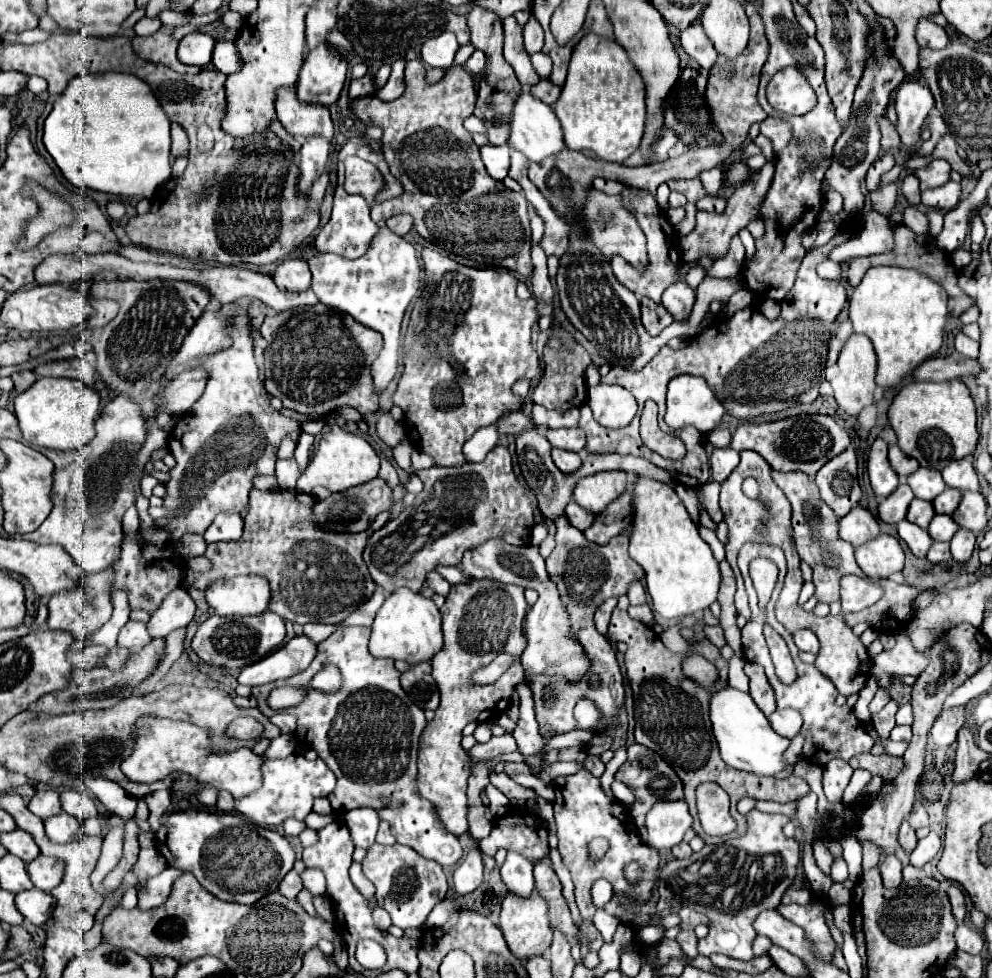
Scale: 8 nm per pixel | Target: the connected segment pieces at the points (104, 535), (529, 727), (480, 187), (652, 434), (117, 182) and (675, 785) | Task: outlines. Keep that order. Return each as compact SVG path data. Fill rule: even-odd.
M121 393L103 407L95 425L97 435L87 445L75 451L43 449L43 455L55 465L53 511L37 531L19 537L35 543L61 545L87 575L99 573L115 563L123 543L123 515L135 505L137 489L145 475L143 471L137 473L137 455L149 435L147 421L149 417L143 413L143 407L133 397Z
M519 681L515 685L517 695L519 695L519 709L521 709L521 719L517 723L517 729L513 731L513 737L519 745L521 755L537 755L543 757L543 747L545 739L539 735L539 727L535 721L535 711L533 711L533 695L531 689L525 681Z
M407 61L407 91L403 97L391 103L379 101L377 97L361 97L353 103L355 115L365 125L377 121L383 129L381 143L385 161L389 163L391 175L403 185L401 197L371 203L371 219L379 223L397 213L409 213L415 219L415 231L451 253L453 261L479 269L503 267L519 275L529 275L533 267L529 257L531 227L525 195L489 177L479 157L479 147L463 127L463 119L473 113L477 97L471 75L459 65L449 67L437 83L429 83L425 75L421 61Z
M647 401L642 410L640 437L645 447L659 453L661 457L667 457L667 459L683 457L683 449L685 449L683 441L673 433L661 431L658 423L658 406L654 401Z
M97 73L75 77L65 93L57 97L53 111L45 119L43 143L63 177L83 189L111 195L143 195L149 199L171 179L171 121L151 87L135 75Z
M635 743L635 745L631 745L627 749L627 753L629 753L629 759L617 771L615 779L623 781L623 783L627 783L627 785L631 785L635 789L635 805L631 809L631 815L633 815L635 823L639 827L643 827L643 821L645 821L647 811L657 801L679 801L679 799L683 799L683 785L681 785L679 777L675 775L675 771L657 753L653 753L651 749Z

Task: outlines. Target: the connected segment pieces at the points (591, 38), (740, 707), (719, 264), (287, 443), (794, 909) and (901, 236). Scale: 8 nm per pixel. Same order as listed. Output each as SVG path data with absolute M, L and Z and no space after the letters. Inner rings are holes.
M587 33L573 49L567 81L553 111L561 121L567 149L593 151L603 161L621 163L641 143L645 133L645 81L627 51L615 41Z
M731 687L713 693L709 715L721 757L729 767L761 777L779 777L789 767L785 761L785 749L789 747L791 741L773 731L767 717L751 701L749 693L741 693Z
M735 235L735 237L733 237L733 239L731 239L731 245L729 245L729 251L727 251L727 253L725 253L725 255L723 255L723 257L719 257L719 259L715 259L715 261L713 261L713 265L711 265L711 267L704 268L695 261L692 261L692 262L686 263L686 264L690 268L691 267L701 267L702 269L705 270L706 276L725 277L725 279L727 279L727 277L737 277L737 275L739 275L739 273L741 273L741 269L743 269L743 259L745 259L745 247L743 247L743 243L741 243L741 239L739 239L739 235Z
M285 435L285 437L281 439L279 449L277 449L277 457L279 457L279 459L281 459L281 457L293 457L293 451L295 451L295 441L293 441L289 435Z
M823 901L809 903L805 907L793 903L793 905L779 905L777 911L785 919L789 919L795 925L799 925L799 927L805 929L805 935L815 943L817 955L821 959L831 959L831 955L835 951L835 941L833 941L833 937L829 933L829 927L825 925L823 907L825 907Z
M893 225L893 249L887 251L887 253L879 253L879 255L871 255L871 257L859 257L855 259L851 265L849 265L849 285L851 287L857 287L861 283L861 277L865 275L865 271L869 267L875 267L875 265L893 265L893 267L915 267L915 269L921 269L923 273L929 273L935 281L939 281L947 295L949 295L949 311L953 317L959 317L961 313L965 313L969 307L975 307L975 299L969 297L957 283L957 273L951 265L951 255L945 253L943 249L939 249L937 241L931 237L931 235L917 235L913 233L909 227L905 225Z

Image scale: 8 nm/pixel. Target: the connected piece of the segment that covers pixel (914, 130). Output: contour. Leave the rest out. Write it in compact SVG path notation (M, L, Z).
M907 79L901 83L895 93L895 111L899 117L897 133L903 145L911 147L919 141L919 127L933 107L933 95L921 79Z

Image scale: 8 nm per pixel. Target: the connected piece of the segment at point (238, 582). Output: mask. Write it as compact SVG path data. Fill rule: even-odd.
M261 575L219 579L205 589L205 601L219 615L259 615L271 597L269 581Z

